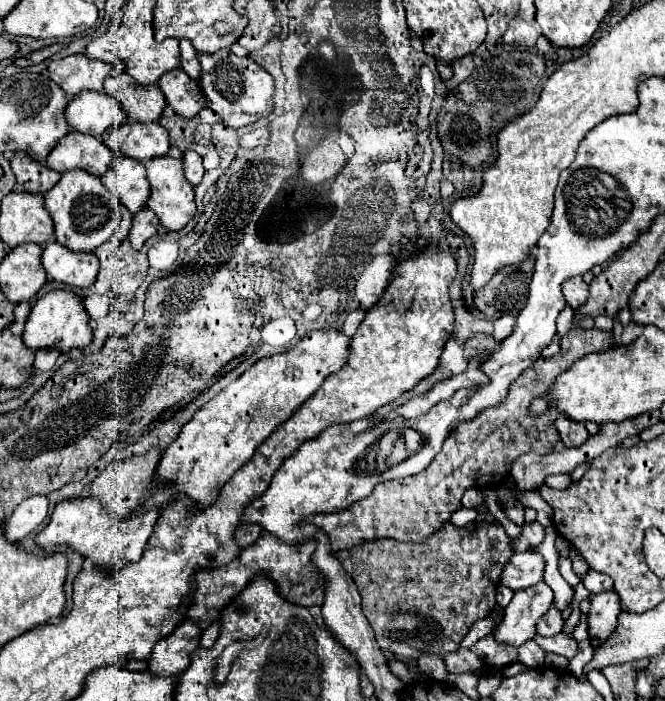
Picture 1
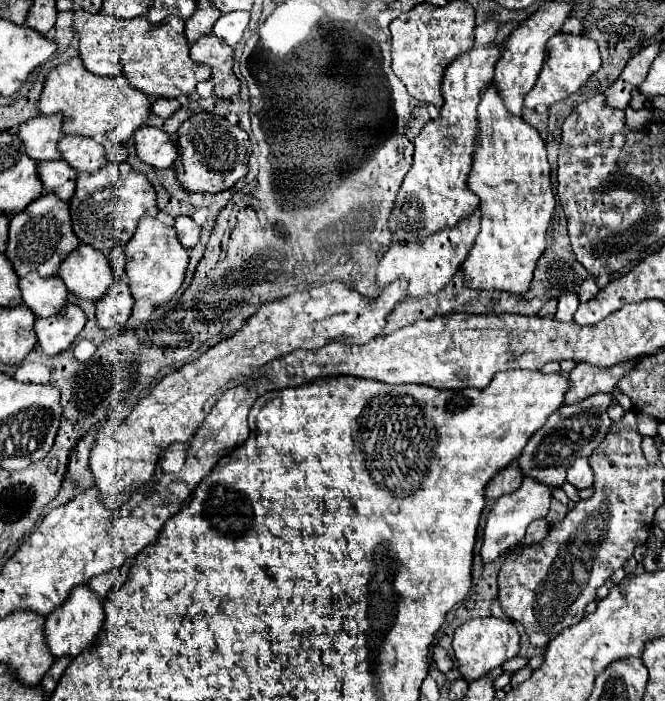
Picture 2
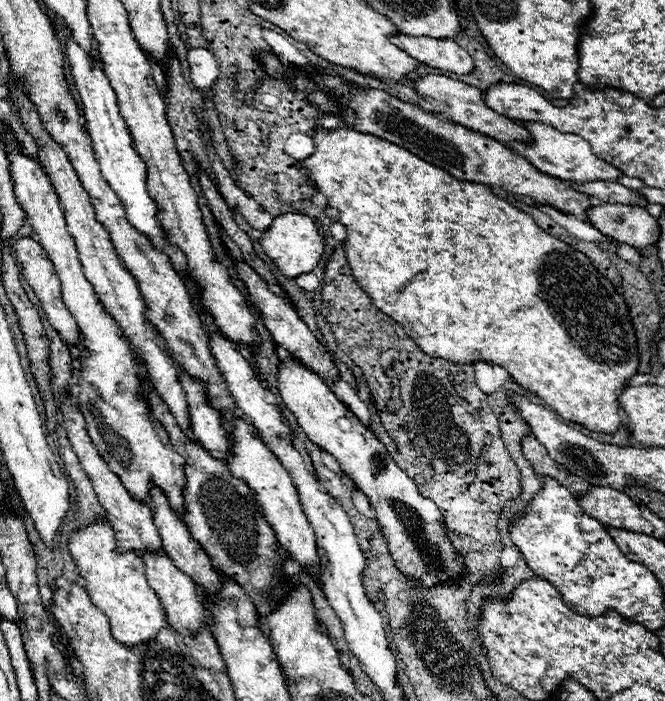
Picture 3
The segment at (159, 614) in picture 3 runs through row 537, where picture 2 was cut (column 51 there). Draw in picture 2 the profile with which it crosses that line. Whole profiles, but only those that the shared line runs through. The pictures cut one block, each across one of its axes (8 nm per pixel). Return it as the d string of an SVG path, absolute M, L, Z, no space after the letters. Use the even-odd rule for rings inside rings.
M72 58L56 68L50 70L46 76L44 92L40 96L40 112L42 114L64 114L64 134L78 134L78 136L96 136L96 134L108 134L114 130L124 114L124 108L132 104L136 98L140 98L140 112L144 112L144 124L150 116L150 98L144 96L144 92L128 86L126 78L100 78L96 74L88 74L84 70L84 64L80 58Z

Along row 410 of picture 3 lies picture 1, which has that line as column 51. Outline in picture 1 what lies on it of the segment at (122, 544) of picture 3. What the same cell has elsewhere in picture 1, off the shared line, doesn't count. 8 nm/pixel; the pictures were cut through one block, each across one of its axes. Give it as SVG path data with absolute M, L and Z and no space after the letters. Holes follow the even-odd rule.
M72 54L48 64L50 80L56 82L70 98L82 90L102 90L104 78L112 72L112 64L92 62L84 54Z

